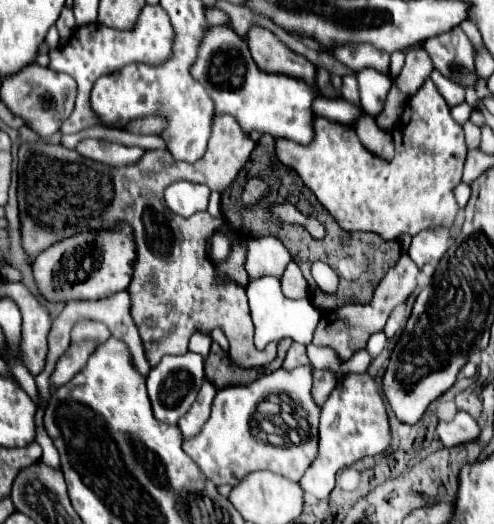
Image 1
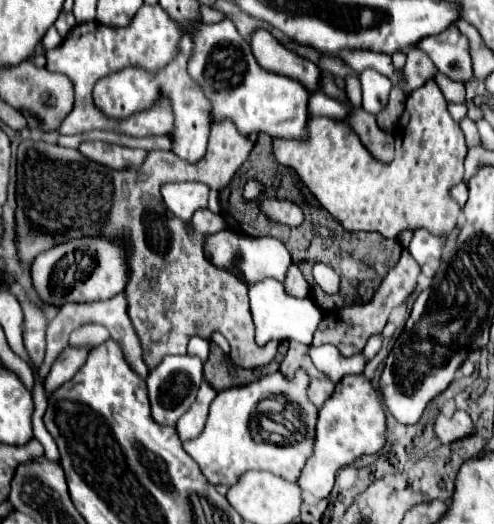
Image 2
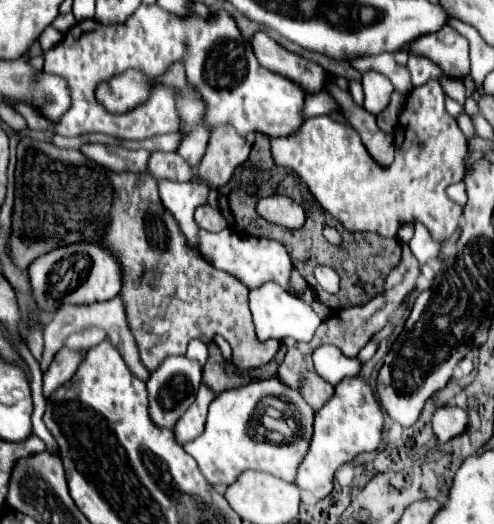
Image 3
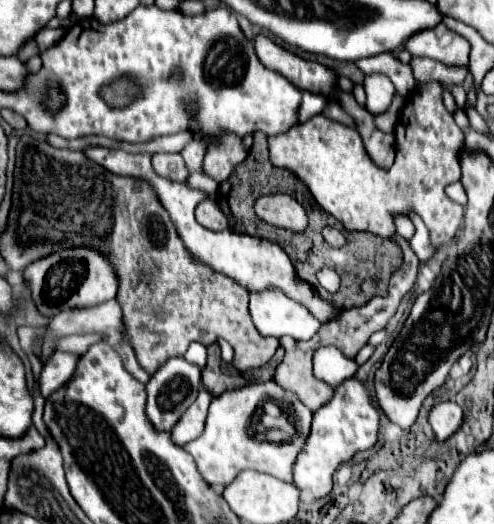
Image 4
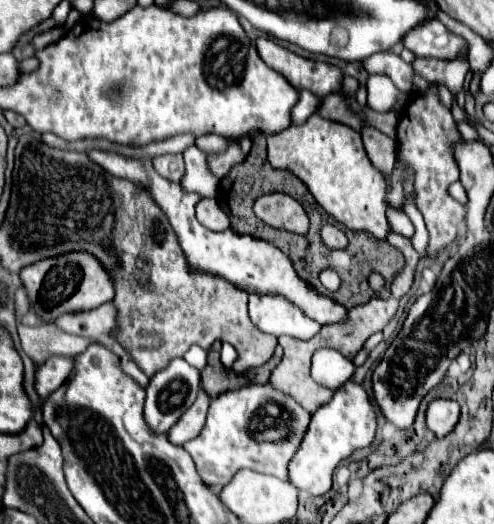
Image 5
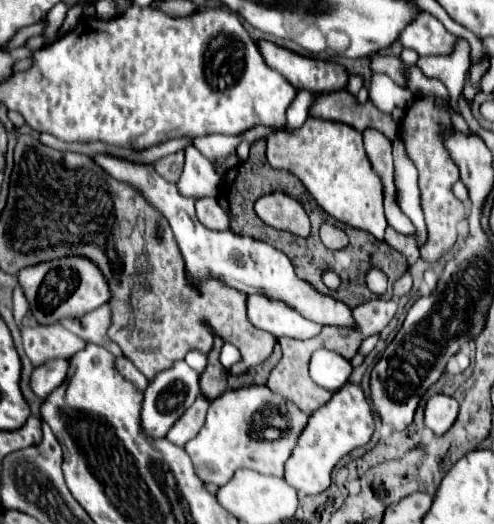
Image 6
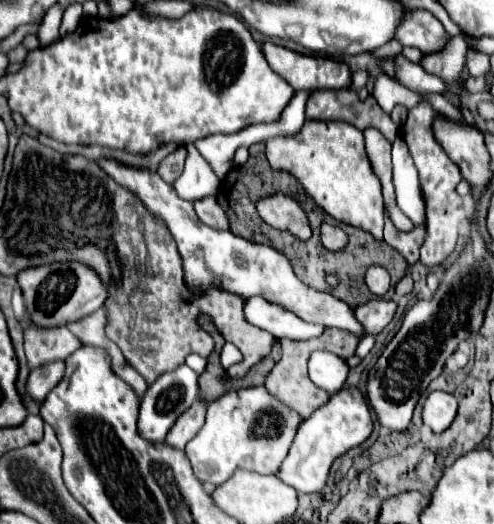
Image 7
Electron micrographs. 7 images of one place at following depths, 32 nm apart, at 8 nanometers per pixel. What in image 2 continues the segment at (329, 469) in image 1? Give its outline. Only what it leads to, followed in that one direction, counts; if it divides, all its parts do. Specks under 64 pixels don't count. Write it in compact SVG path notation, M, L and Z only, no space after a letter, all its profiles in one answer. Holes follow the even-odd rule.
M362 374L344 376L330 400L320 408L316 422L316 444L304 472L300 472L298 486L316 498L326 498L334 486L334 474L338 468L352 464L362 454L376 454L386 442L386 414L382 398L376 388Z

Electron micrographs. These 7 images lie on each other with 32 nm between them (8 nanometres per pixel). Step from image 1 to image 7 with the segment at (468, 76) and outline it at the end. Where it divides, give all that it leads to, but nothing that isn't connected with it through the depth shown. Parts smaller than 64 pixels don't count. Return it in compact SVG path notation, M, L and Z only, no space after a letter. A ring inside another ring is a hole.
M408 10L408 16L400 20L400 28L396 30L396 40L402 46L416 46L424 54L440 50L446 38L444 26L428 10Z

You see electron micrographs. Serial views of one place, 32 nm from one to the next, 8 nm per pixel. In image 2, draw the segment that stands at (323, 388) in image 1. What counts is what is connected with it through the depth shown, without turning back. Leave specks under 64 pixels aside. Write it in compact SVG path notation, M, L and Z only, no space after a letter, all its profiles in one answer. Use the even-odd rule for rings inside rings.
M224 120L224 122L218 122L218 124L214 124L212 126L212 132L210 132L210 142L208 142L208 150L206 150L206 156L200 160L200 164L188 164L188 162L184 162L184 160L180 160L174 152L162 152L162 150L154 150L154 152L148 152L148 158L146 158L146 162L144 162L144 166L140 168L140 170L110 170L110 168L106 168L106 166L102 166L102 164L96 164L96 162L92 162L92 160L88 160L88 158L84 158L78 150L72 150L72 148L60 148L60 146L56 146L56 144L48 144L48 142L34 142L34 140L22 140L20 142L20 146L18 146L18 168L16 168L16 202L18 202L18 206L16 206L16 250L18 250L18 256L20 256L20 264L22 266L30 266L32 264L32 260L38 256L38 254L42 254L42 252L46 252L48 248L54 248L56 244L62 244L62 242L68 242L68 240L74 240L74 238L80 238L80 236L104 236L104 238L108 238L108 240L114 240L114 242L118 242L124 250L126 250L126 264L128 264L128 284L126 284L126 288L124 288L124 294L128 296L128 316L130 316L130 320L132 320L132 326L136 328L136 334L138 334L138 340L140 340L140 346L142 346L142 356L144 356L144 362L148 364L148 368L152 370L152 368L156 368L158 364L160 364L160 360L164 358L164 356L168 356L168 354L186 354L186 346L188 346L188 340L192 338L192 336L208 336L208 340L210 340L210 336L214 334L214 332L220 332L220 334L224 334L224 338L230 342L230 348L234 350L234 364L236 366L240 366L240 368L258 368L258 366L266 366L274 356L276 356L276 350L278 350L278 342L282 342L282 340L288 340L290 338L290 344L288 344L288 354L286 354L286 358L282 360L282 364L280 364L280 372L284 372L284 376L288 376L288 378L292 378L294 376L294 372L298 372L300 368L304 368L306 372L308 372L308 376L310 376L310 384L308 384L308 400L312 400L312 404L316 404L316 408L320 408L330 396L332 396L332 392L334 392L334 384L328 380L328 378L324 378L316 368L314 368L314 364L312 364L312 360L310 360L310 356L308 356L308 346L302 346L302 344L310 344L312 342L312 346L322 346L322 344L332 344L332 346L336 346L340 352L342 352L342 356L354 356L354 354L358 354L358 352L362 352L362 348L366 346L366 342L368 342L368 338L370 336L374 336L374 334L380 334L382 332L382 328L386 326L386 322L388 322L388 316L390 316L390 312L396 308L396 306L400 306L410 294L412 294L412 290L416 288L416 278L418 278L418 274L420 274L420 266L418 266L418 262L412 258L412 254L408 254L408 256L402 256L400 258L400 262L396 264L396 268L392 268L390 272L388 272L388 276L384 278L384 282L382 282L382 286L378 288L378 292L374 294L374 298L364 306L364 304L354 304L354 306L346 306L346 308L340 308L340 310L336 310L336 312L328 312L328 314L324 314L324 318L320 316L320 312L318 312L318 308L312 304L312 300L308 300L308 298L304 298L306 294L308 294L308 290L310 290L310 286L308 286L308 282L304 280L304 276L300 274L300 270L296 268L296 264L292 264L290 266L290 270L288 270L288 276L286 276L286 282L284 282L284 286L278 282L278 280L262 280L262 282L258 282L258 284L254 284L252 288L246 288L246 284L242 282L242 280L238 280L234 274L230 274L230 272L226 272L226 270L220 270L220 268L216 268L214 264L210 264L206 258L204 258L204 252L202 252L202 234L206 232L206 234L212 234L212 232L220 232L220 230L224 230L226 228L226 221L221 214L214 214L214 212L210 212L208 208L202 208L202 210L198 210L194 216L192 216L192 226L196 228L194 232L192 232L192 236L190 236L190 232L186 232L186 228L184 228L184 224L174 216L174 214L170 214L170 210L166 210L166 206L164 206L164 202L162 202L162 196L160 196L160 186L164 184L164 182L184 182L184 180L196 180L196 182L204 182L204 184L208 184L212 190L222 190L230 180L232 180L232 176L234 176L234 172L246 162L246 158L248 158L248 154L250 154L250 150L252 150L252 142L246 138L246 136L242 136L238 130L236 130L236 126L230 122L230 120ZM154 276L156 276L156 292L158 292L158 296L160 296L160 308L162 308L162 314L164 314L164 320L166 320L166 324L164 326L168 326L168 330L164 330L164 334L162 336L158 336L158 342L156 342L156 306L154 306ZM250 310L252 310L252 318L254 318L254 326L256 326L256 340L254 340L254 326L252 326L252 320L250 320Z

